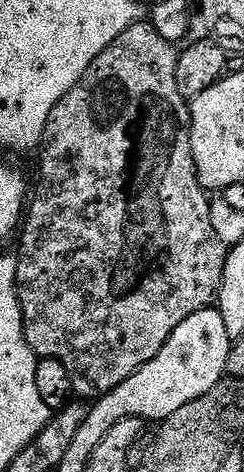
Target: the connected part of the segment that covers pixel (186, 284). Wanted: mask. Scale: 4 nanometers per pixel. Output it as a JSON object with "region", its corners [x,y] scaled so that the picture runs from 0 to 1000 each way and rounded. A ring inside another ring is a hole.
{"region":[[[570,40],[549,47],[541,57],[525,57],[525,66],[508,66],[508,74],[492,74],[475,85],[447,95],[430,108],[410,114],[377,133],[377,142],[336,165],[328,176],[311,176],[311,184],[295,184],[295,193],[279,193],[279,201],[262,201],[262,210],[246,210],[246,218],[213,235],[213,244],[197,244],[197,261],[189,275],[172,288],[164,309],[164,326],[172,335],[156,341],[156,403],[135,403],[131,424],[115,434],[115,449],[98,460],[98,475],[82,485],[82,504],[90,502],[90,536],[74,544],[74,581],[66,583],[66,600],[74,602],[74,631],[90,644],[90,682],[107,695],[107,725],[123,731],[123,742],[160,758],[184,761],[209,756],[246,769],[262,769],[262,778],[279,778],[279,786],[295,794],[295,811],[303,814],[303,831],[324,843],[369,841],[365,845],[398,845],[443,837],[475,820],[492,820],[492,811],[520,807],[541,792],[574,786],[574,778],[590,778],[635,752],[672,735],[672,727],[689,727],[689,718],[705,710],[705,701],[721,701],[721,693],[738,693],[738,684],[754,684],[754,676],[770,676],[787,667],[803,667],[803,659],[824,655],[857,655],[893,636],[893,619],[910,606],[910,585],[918,583],[918,561],[926,557],[926,538],[934,523],[918,515],[902,515],[902,506],[885,498],[885,489],[869,485],[869,464],[861,462],[861,428],[848,403],[832,400],[811,364],[803,362],[803,345],[787,328],[787,278],[779,275],[779,227],[770,210],[738,193],[738,184],[721,176],[721,142],[730,140],[734,106],[705,91],[689,91],[689,83],[668,83],[656,66],[639,66],[639,57],[615,51],[611,42]]]}

